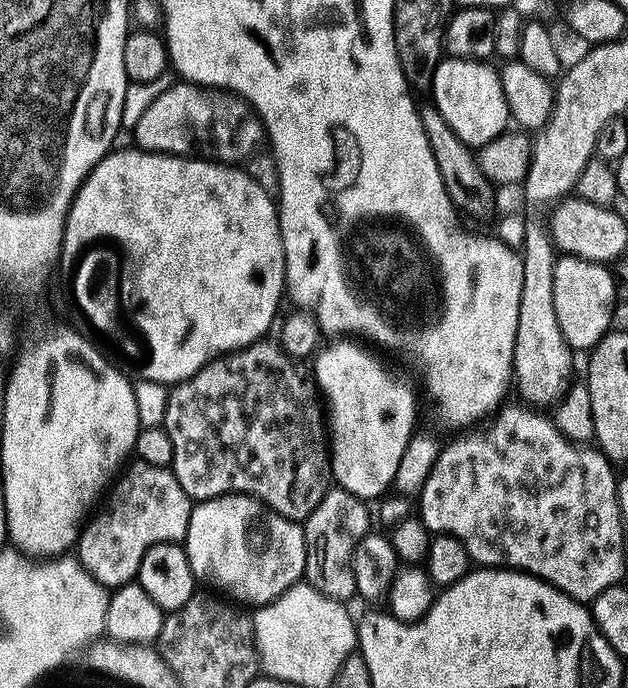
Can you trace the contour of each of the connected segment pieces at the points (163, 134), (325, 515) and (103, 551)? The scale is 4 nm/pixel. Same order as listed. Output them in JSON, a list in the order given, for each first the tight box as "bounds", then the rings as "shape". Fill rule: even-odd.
[{"bounds":[134,82,266,166],"shape":[[[175,82],[175,84],[170,86],[165,93],[159,94],[158,98],[155,98],[154,102],[151,102],[150,106],[147,107],[146,112],[142,114],[142,118],[139,118],[138,124],[134,129],[134,135],[136,135],[135,147],[146,152],[163,152],[170,156],[199,158],[229,166],[240,166],[251,160],[261,151],[260,143],[263,145],[266,140],[264,124],[260,121],[260,116],[245,102],[245,100],[242,99],[241,96],[236,95],[234,92],[225,92],[223,88],[206,88],[202,84],[189,84],[187,82]]]},{"bounds":[302,486,370,602],"shape":[[[336,486],[325,491],[318,506],[308,515],[302,524],[302,548],[306,553],[307,563],[302,572],[313,589],[331,600],[348,602],[357,595],[356,578],[352,575],[352,559],[356,545],[370,532],[368,527],[368,508],[363,499],[352,496],[343,488]],[[308,560],[312,564],[308,564]]]},{"bounds":[78,462,194,590],"shape":[[[132,462],[127,468],[128,473],[120,481],[115,481],[116,489],[108,500],[108,508],[102,509],[93,520],[91,517],[78,537],[79,567],[96,584],[105,584],[108,590],[137,579],[142,554],[146,554],[150,546],[183,541],[188,535],[188,523],[194,507],[171,467],[159,468]]]}]

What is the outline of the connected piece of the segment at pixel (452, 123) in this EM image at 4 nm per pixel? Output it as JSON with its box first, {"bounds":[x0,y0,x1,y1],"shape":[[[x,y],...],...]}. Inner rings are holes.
{"bounds":[430,58,510,150],"shape":[[[445,58],[436,67],[436,73],[432,79],[432,87],[430,89],[430,95],[433,96],[431,96],[431,99],[442,114],[442,118],[446,118],[450,130],[454,130],[454,134],[458,134],[458,138],[462,138],[462,142],[466,142],[476,150],[500,135],[500,133],[503,133],[510,124],[506,98],[502,94],[500,73],[495,67],[491,68],[490,65],[491,63],[478,60],[454,60]]]}

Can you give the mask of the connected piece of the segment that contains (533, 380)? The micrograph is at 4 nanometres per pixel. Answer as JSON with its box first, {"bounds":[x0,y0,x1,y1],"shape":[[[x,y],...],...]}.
{"bounds":[512,221,573,406],"shape":[[[529,221],[524,226],[522,245],[522,294],[516,327],[516,345],[512,355],[515,387],[520,387],[521,401],[532,406],[555,405],[570,386],[568,371],[572,368],[573,349],[562,334],[562,327],[555,314],[555,266],[558,249],[552,237]]]}

